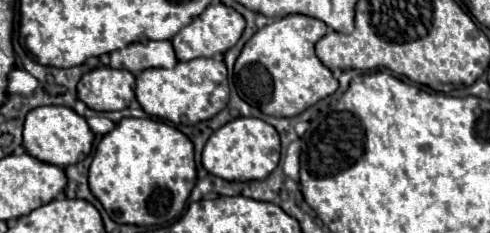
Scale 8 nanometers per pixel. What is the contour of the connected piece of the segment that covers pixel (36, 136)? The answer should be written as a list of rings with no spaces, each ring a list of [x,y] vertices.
[[[56,105],[36,107],[26,115],[22,145],[24,145],[26,153],[38,161],[44,161],[44,163],[50,163],[56,167],[74,165],[74,163],[82,161],[84,157],[88,157],[88,153],[92,151],[92,141],[94,141],[94,135],[90,131],[86,119],[80,117],[70,107],[56,107]]]

